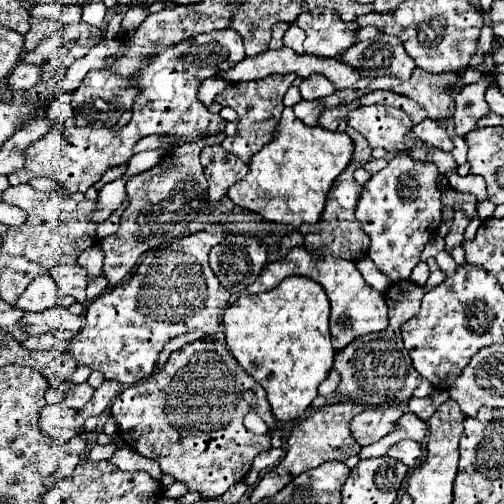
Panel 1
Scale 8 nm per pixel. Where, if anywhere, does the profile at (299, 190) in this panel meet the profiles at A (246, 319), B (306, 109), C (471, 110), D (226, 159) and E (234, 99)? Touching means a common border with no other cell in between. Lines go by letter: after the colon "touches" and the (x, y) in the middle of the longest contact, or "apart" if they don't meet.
A: apart
B: touches (301, 119)
C: apart
D: touches (239, 180)
E: touches (270, 141)

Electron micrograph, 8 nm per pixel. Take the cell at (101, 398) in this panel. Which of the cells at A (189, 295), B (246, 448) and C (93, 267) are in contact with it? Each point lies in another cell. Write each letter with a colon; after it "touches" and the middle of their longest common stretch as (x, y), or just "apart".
A: touches (115, 379)
B: touches (114, 399)
C: apart

